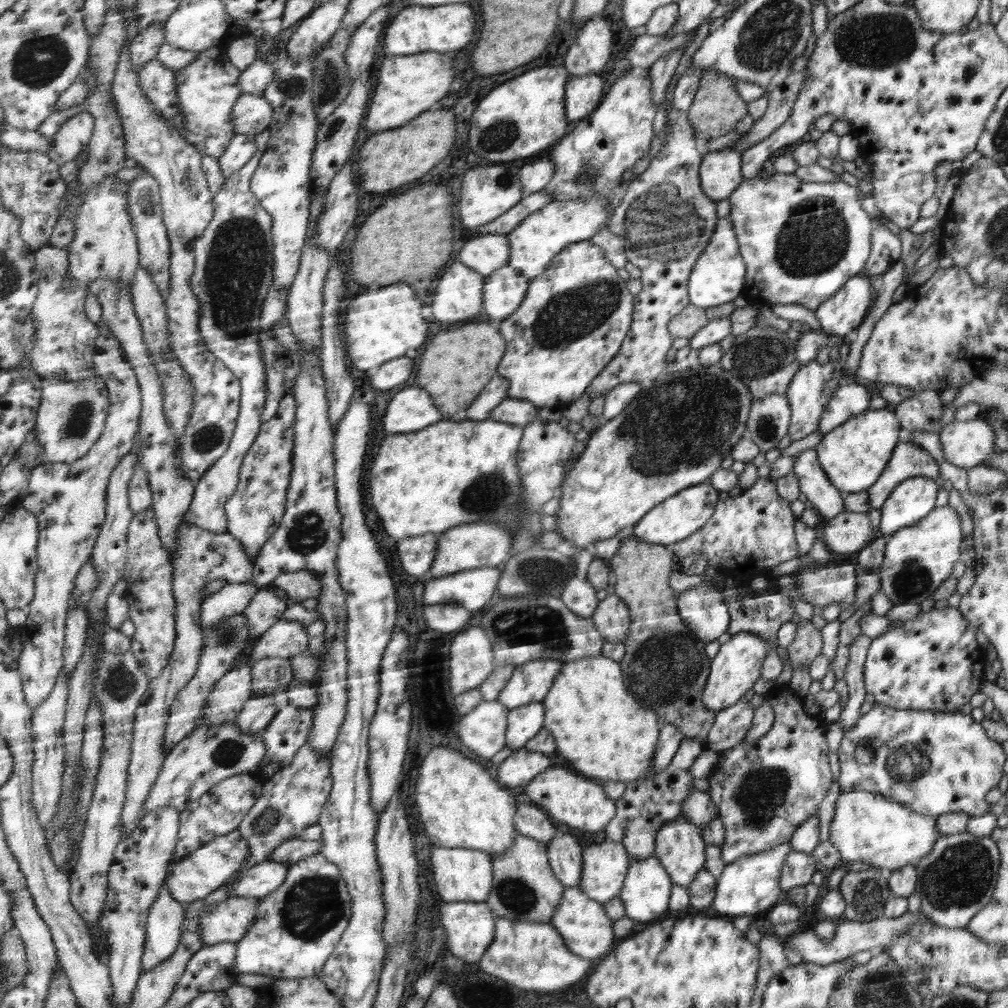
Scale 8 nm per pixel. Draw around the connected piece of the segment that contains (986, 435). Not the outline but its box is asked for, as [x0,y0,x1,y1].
[938,418,996,469]

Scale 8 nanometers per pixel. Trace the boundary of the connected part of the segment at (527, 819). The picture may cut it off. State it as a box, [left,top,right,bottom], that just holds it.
[514,804,558,843]

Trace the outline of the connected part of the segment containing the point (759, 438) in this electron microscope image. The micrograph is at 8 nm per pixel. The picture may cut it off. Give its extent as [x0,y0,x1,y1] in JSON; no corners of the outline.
[746,394,791,452]

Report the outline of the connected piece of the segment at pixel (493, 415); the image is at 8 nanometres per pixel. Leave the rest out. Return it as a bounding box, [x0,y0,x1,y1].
[490,397,539,427]

